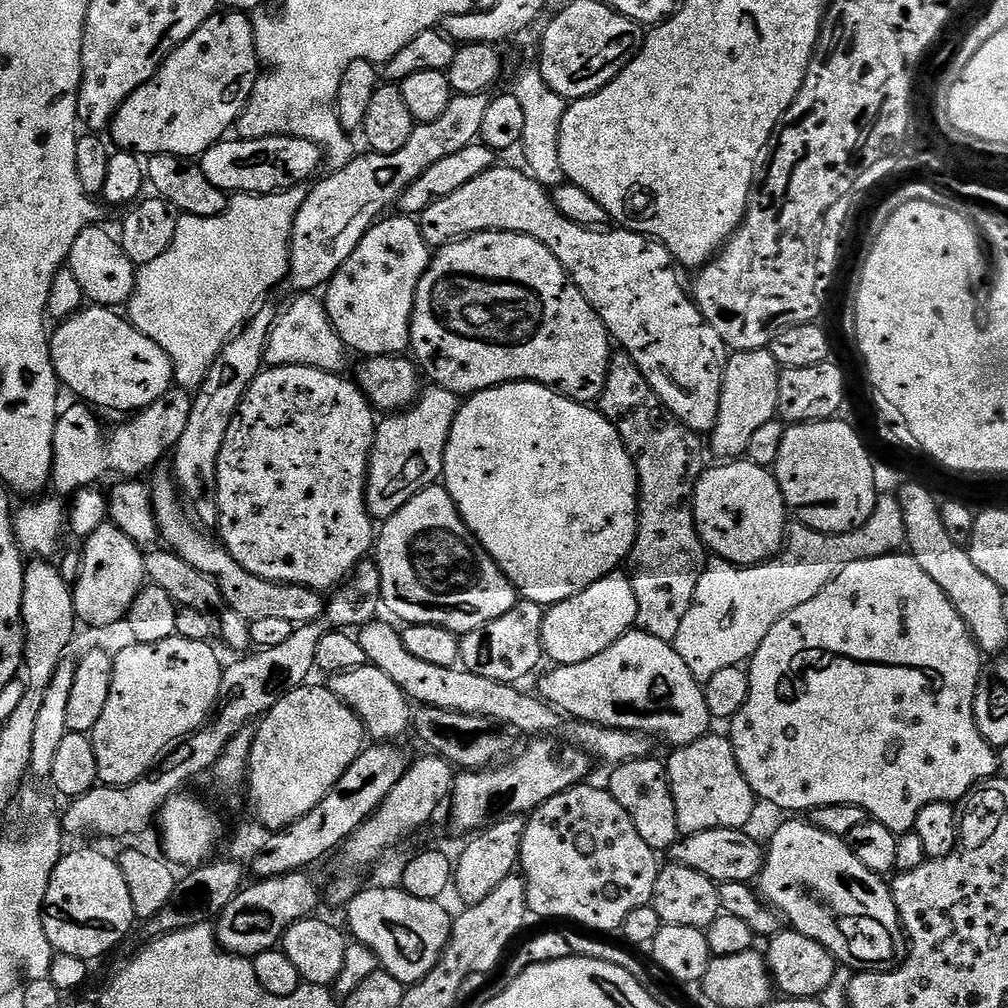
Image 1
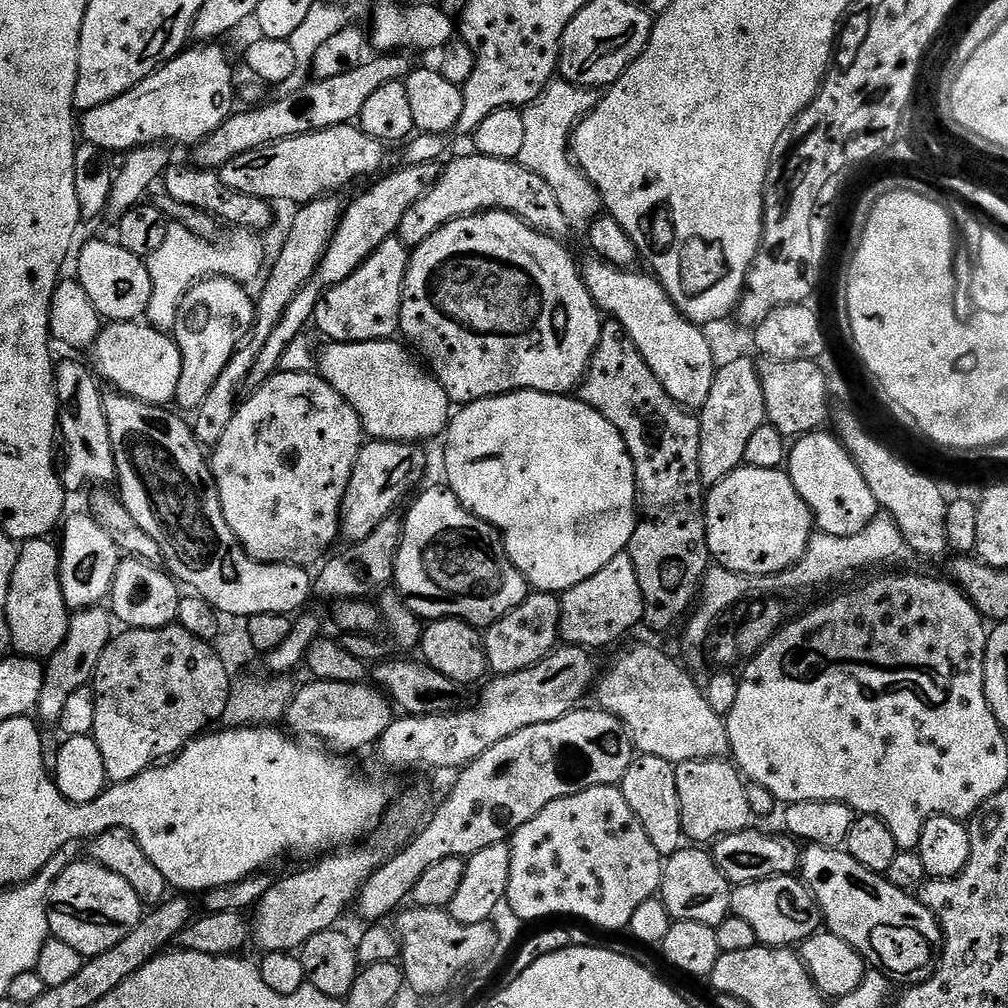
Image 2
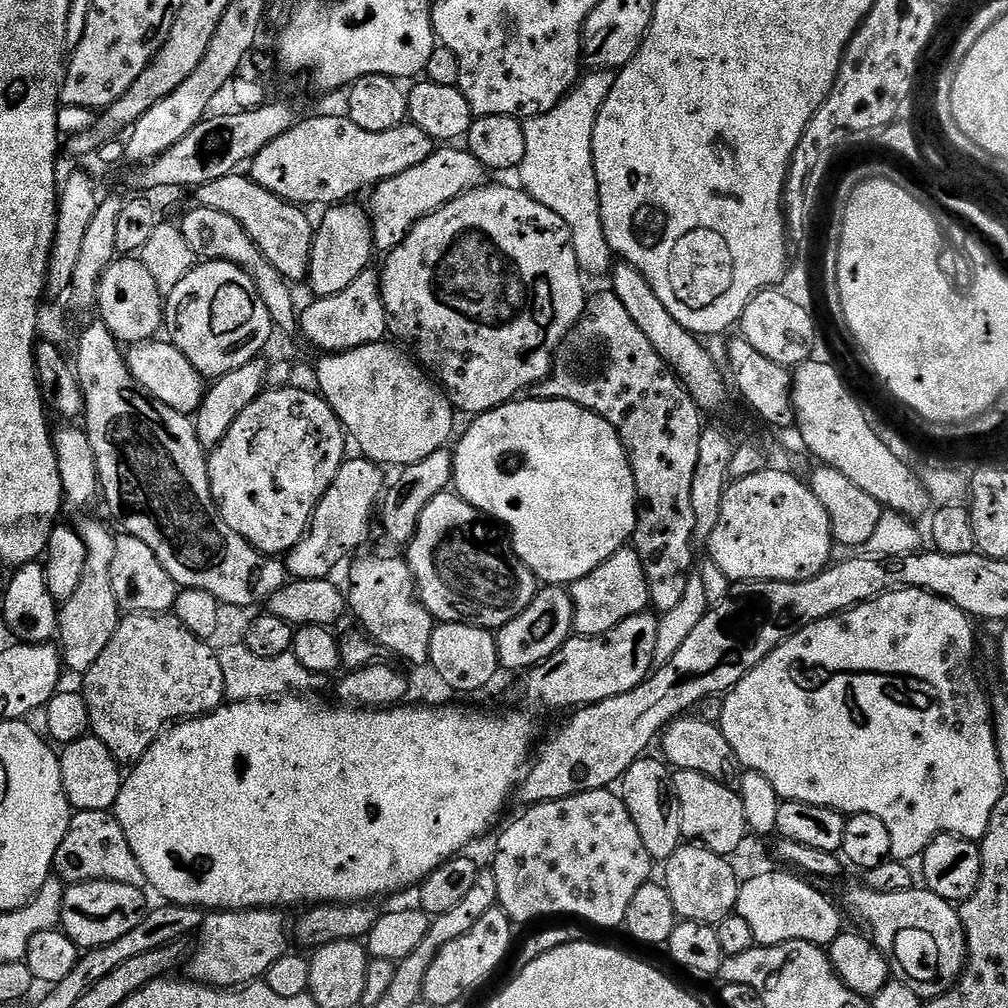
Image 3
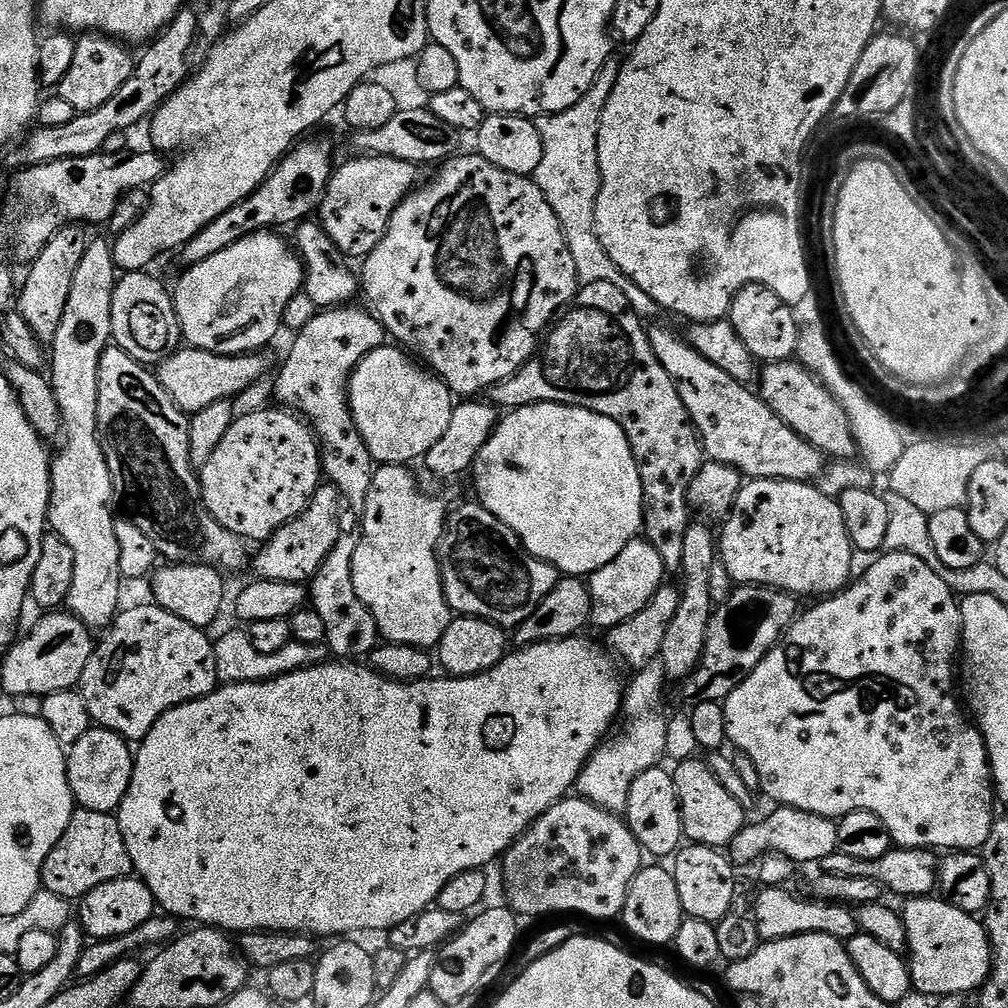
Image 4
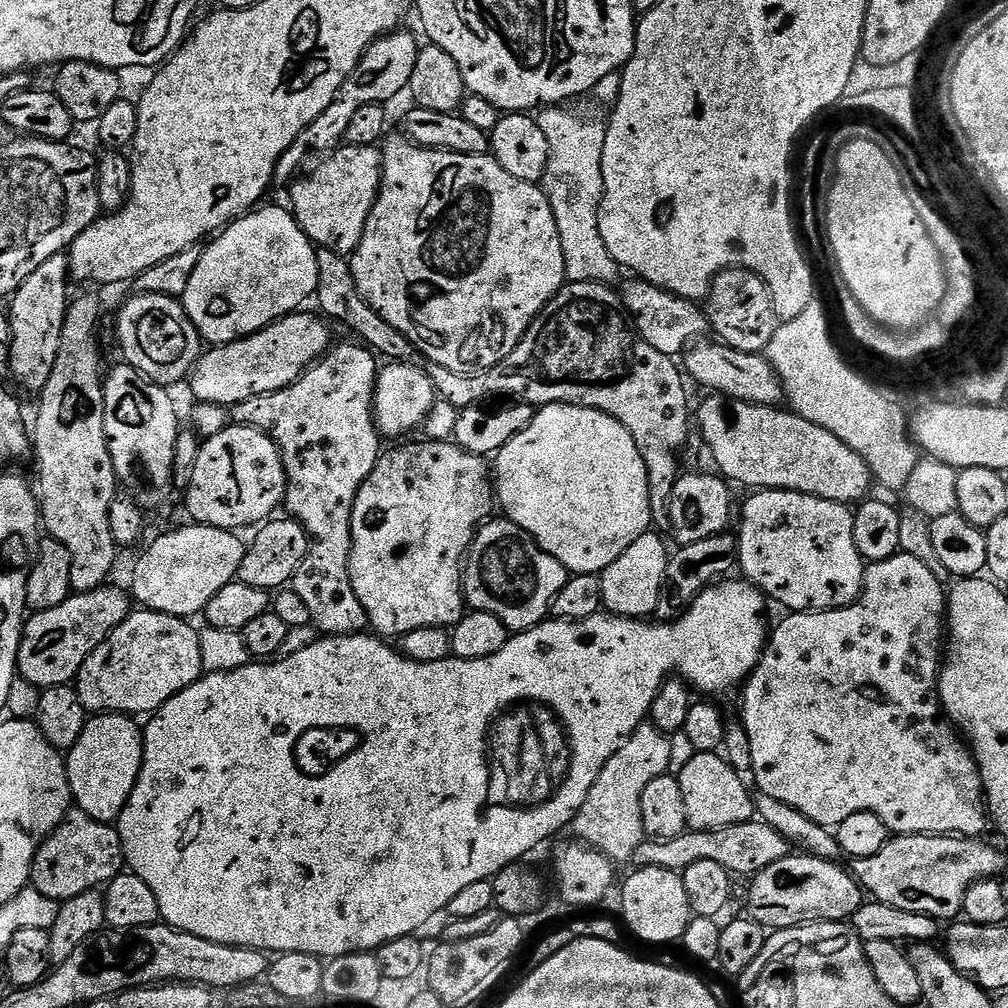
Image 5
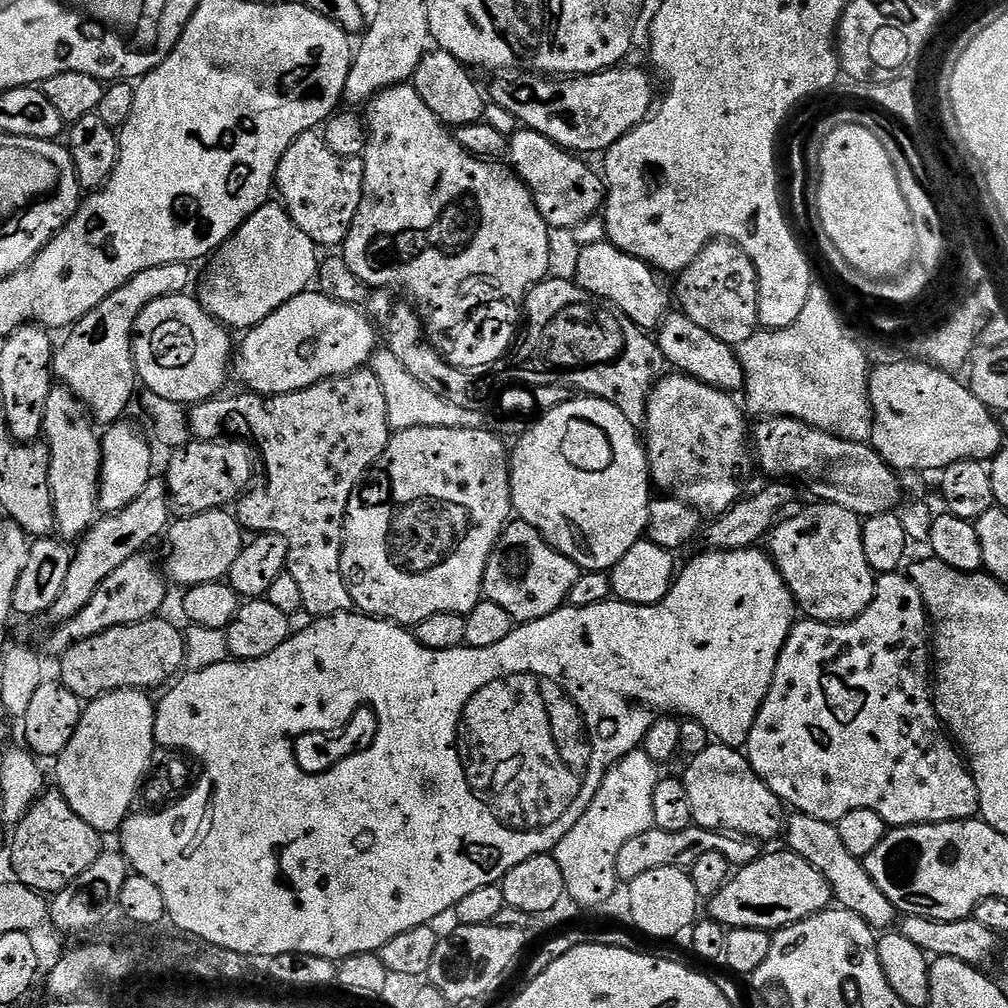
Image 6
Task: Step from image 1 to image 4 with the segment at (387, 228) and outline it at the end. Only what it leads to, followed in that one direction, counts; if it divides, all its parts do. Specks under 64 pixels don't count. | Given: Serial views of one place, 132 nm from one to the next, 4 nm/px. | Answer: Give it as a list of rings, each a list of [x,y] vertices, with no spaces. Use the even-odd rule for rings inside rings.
[[[345,306],[343,308],[329,308],[315,313],[313,320],[304,324],[304,329],[296,336],[292,349],[288,352],[288,361],[280,368],[280,373],[274,376],[275,403],[299,414],[310,425],[318,437],[322,449],[322,472],[331,483],[340,491],[343,503],[356,518],[363,517],[364,503],[370,490],[374,461],[363,441],[355,424],[354,414],[351,412],[351,402],[348,397],[348,388],[352,372],[368,354],[386,344],[384,325],[376,319],[371,311]]]

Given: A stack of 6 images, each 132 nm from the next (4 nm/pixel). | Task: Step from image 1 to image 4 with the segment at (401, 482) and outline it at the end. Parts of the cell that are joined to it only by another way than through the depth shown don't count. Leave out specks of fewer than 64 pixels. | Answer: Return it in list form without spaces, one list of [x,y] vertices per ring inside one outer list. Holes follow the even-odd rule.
[[[331,482],[321,483],[320,487],[316,489],[315,496],[312,497],[312,503],[309,504],[308,509],[298,518],[283,524],[269,540],[265,540],[259,545],[260,553],[257,556],[255,553],[254,556],[254,564],[256,560],[255,575],[261,580],[270,582],[304,584],[311,581],[313,574],[322,566],[322,562],[326,562],[326,554],[330,554],[330,550],[334,550],[338,538],[342,535],[340,508],[342,512],[342,497],[340,491],[336,489],[336,485]]]

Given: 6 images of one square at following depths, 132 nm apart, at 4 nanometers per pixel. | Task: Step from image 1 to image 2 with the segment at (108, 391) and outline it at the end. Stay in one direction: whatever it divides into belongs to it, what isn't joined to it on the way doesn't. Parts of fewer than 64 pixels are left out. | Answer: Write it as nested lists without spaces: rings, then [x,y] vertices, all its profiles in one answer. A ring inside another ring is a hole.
[[[112,322],[101,327],[90,355],[95,375],[105,376],[115,391],[157,406],[168,406],[175,401],[178,378],[182,378],[182,354],[167,331],[144,322]]]

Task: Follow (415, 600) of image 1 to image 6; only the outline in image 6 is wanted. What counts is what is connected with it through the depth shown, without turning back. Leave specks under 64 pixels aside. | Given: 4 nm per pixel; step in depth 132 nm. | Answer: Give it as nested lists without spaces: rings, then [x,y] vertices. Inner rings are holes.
[[[512,522],[500,535],[500,541],[486,562],[483,599],[498,602],[498,606],[502,606],[513,621],[528,624],[565,607],[580,573],[581,569],[576,567],[575,562],[551,548],[534,526]]]

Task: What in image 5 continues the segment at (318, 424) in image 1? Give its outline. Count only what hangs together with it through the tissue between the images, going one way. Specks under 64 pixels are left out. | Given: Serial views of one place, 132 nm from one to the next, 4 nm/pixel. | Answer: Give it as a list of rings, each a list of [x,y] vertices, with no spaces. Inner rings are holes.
[[[233,423],[224,428],[221,433],[214,434],[201,443],[190,484],[182,497],[189,514],[192,515],[189,517],[195,523],[215,528],[241,530],[240,528],[250,527],[251,529],[253,526],[265,523],[275,513],[272,511],[283,505],[286,493],[288,493],[288,475],[276,443],[265,432],[259,432],[257,428]]]

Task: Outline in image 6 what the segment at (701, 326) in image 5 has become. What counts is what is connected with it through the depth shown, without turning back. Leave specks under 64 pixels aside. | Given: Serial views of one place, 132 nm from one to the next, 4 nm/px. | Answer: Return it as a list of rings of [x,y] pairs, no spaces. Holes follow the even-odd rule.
[[[607,239],[597,244],[586,244],[576,256],[576,276],[574,283],[582,290],[618,306],[639,328],[652,334],[659,329],[660,323],[670,311],[668,296],[660,285],[661,277],[652,265],[645,260],[634,258],[620,249],[619,243]]]

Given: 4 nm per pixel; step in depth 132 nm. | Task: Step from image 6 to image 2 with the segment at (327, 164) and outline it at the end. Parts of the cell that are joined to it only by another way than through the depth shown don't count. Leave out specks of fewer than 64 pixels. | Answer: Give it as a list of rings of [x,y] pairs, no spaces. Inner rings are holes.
[[[471,155],[445,163],[434,184],[403,215],[398,238],[409,250],[426,242],[430,234],[442,230],[451,220],[473,216],[475,212],[509,212],[547,236],[564,238],[570,232],[566,214],[562,214],[562,206],[558,206],[558,198],[554,198],[554,190],[550,190],[538,174],[523,168],[516,160]]]

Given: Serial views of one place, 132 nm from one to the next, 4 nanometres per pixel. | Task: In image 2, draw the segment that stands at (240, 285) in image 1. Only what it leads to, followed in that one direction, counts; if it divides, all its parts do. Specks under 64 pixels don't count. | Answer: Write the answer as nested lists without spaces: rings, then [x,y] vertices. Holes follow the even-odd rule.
[[[169,223],[166,242],[162,242],[162,246],[158,246],[158,250],[154,250],[154,254],[146,260],[152,283],[146,320],[151,327],[175,329],[176,311],[182,298],[194,284],[202,280],[225,276],[228,280],[235,280],[237,284],[247,285],[248,280],[254,279],[260,271],[265,271],[264,252],[256,237],[259,235],[252,230],[232,230],[229,233],[225,240],[204,239],[195,236],[184,224]]]

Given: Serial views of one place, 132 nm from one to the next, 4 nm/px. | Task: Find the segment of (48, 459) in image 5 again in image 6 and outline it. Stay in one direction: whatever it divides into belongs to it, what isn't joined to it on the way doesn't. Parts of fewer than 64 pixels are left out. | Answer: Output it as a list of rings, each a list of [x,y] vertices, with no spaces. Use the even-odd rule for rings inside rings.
[[[56,386],[50,398],[46,398],[42,436],[50,450],[50,494],[54,498],[56,532],[65,541],[79,541],[98,519],[96,499],[100,493],[102,454],[97,425],[73,392],[63,386]]]

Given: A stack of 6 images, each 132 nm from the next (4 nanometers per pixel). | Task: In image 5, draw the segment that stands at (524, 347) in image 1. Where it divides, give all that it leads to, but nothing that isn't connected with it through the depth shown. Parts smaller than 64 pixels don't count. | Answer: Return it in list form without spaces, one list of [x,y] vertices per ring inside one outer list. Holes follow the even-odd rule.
[[[403,134],[391,136],[389,135],[382,144],[384,179],[380,193],[377,194],[374,206],[370,210],[362,242],[358,242],[355,252],[350,256],[356,289],[360,291],[367,304],[412,343],[421,357],[425,356],[425,361],[446,366],[446,370],[454,370],[463,376],[487,372],[513,352],[537,314],[560,293],[566,283],[566,262],[562,258],[562,242],[558,238],[558,226],[554,222],[554,210],[550,206],[548,195],[544,193],[540,184],[531,184],[522,178],[514,178],[514,174],[502,170],[500,163],[491,154],[467,156],[437,148],[419,148]]]

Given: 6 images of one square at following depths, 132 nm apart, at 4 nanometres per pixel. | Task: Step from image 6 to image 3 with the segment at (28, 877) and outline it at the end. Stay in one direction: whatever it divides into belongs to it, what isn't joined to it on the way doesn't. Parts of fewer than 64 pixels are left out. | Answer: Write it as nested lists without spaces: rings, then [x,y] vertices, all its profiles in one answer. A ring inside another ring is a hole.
[[[111,811],[76,812],[66,830],[66,838],[62,838],[62,846],[58,846],[52,867],[65,885],[109,880],[141,890],[149,887],[146,874],[138,866],[138,858],[134,858],[134,850],[130,850],[130,842],[126,842],[126,834]]]

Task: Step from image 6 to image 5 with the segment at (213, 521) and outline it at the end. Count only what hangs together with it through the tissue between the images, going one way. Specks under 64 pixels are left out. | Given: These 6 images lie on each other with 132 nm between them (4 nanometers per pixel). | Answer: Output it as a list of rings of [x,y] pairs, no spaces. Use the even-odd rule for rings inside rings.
[[[188,522],[185,528],[158,537],[132,568],[131,599],[150,612],[199,617],[210,598],[239,577],[246,544],[236,536],[239,535],[227,528]]]

